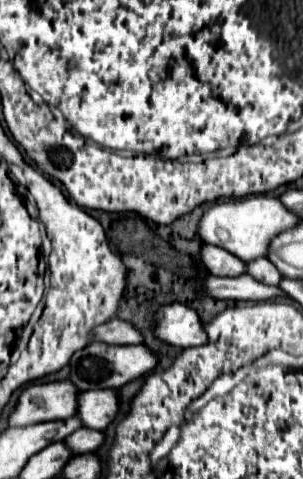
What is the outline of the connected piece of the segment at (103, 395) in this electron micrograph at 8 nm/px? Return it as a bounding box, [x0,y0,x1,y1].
[77,390,119,430]

